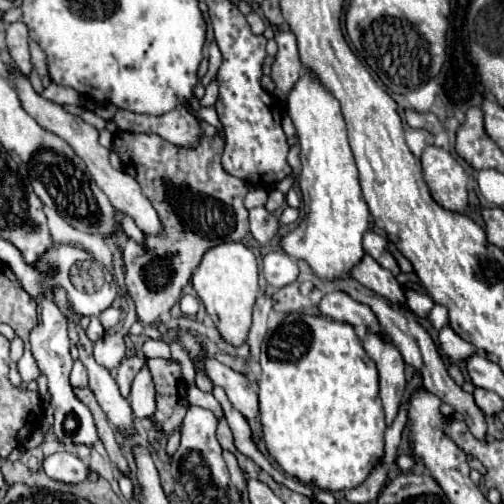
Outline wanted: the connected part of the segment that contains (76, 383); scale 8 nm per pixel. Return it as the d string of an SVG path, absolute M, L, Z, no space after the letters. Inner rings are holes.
M79 359L73 363L71 385L73 387L87 387L87 371L85 371L85 367L83 367L83 363Z

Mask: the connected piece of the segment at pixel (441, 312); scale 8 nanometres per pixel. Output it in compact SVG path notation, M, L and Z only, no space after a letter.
M435 305L433 311L429 313L429 321L435 325L435 329L443 329L449 325L447 321L447 309L443 305Z

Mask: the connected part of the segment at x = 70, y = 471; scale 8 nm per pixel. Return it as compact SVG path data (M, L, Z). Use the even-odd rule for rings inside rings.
M59 451L59 453L45 457L43 469L51 479L67 483L67 485L83 483L89 477L87 463L81 461L77 455L67 453L67 451Z

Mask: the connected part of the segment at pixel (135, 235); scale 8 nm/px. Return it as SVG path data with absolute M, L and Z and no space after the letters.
M123 217L121 225L123 225L123 229L125 229L125 233L127 233L129 239L133 239L133 241L139 243L139 245L145 245L145 235L143 235L143 231L131 221L131 217Z

